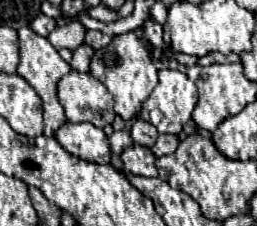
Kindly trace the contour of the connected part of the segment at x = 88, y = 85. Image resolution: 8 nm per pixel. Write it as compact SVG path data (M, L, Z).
M70 71L58 83L58 99L70 123L90 121L104 127L114 121L114 99L108 89L90 73Z

